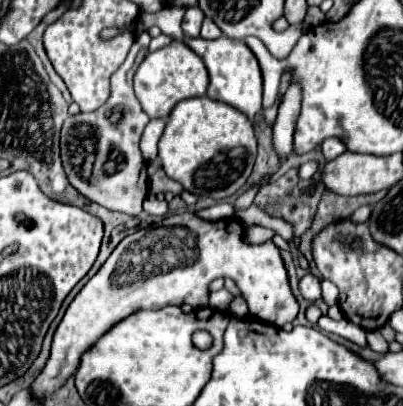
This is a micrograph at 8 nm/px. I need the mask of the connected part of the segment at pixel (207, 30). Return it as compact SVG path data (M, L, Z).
M205 19L203 21L203 27L201 27L201 37L203 39L217 39L217 37L221 37L223 33L221 33L221 29L211 21L211 19Z

